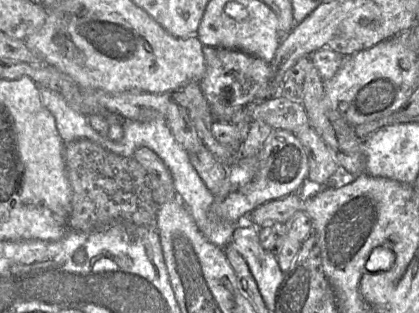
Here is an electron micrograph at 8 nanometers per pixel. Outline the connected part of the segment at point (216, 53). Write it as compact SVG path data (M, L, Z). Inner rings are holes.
M203 45L206 73L200 86L208 101L214 121L225 121L247 104L264 101L272 79L272 64L237 49Z

